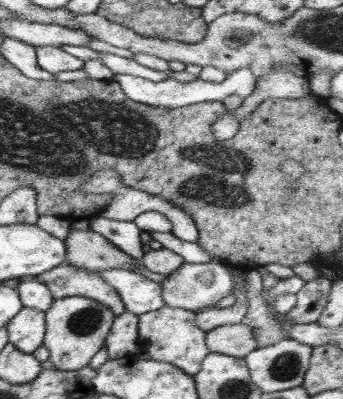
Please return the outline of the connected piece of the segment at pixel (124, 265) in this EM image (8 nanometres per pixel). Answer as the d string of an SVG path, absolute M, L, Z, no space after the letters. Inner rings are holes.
M73 227L70 231L70 235L63 240L67 246L66 263L68 264L90 272L109 269L134 271L141 265L135 257L125 254L99 233Z

